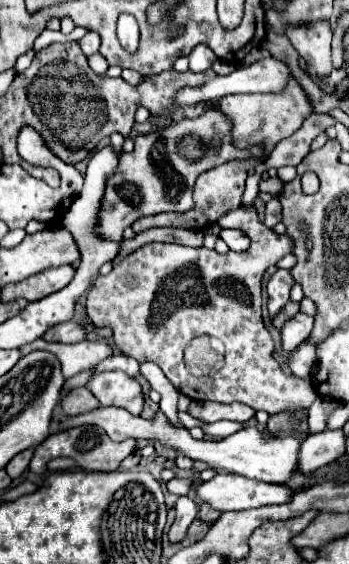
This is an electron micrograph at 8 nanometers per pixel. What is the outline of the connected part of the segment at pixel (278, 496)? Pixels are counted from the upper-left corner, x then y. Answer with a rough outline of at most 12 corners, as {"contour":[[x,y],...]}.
{"contour":[[215,474],[197,498],[219,512],[283,504],[287,486]]}

